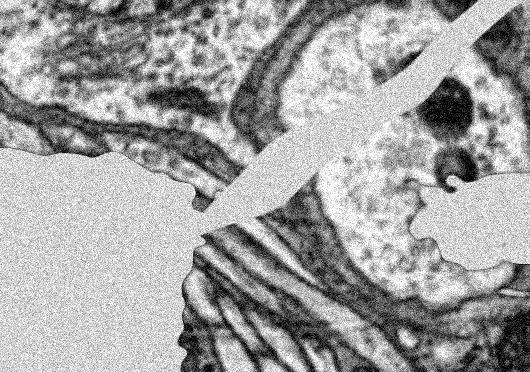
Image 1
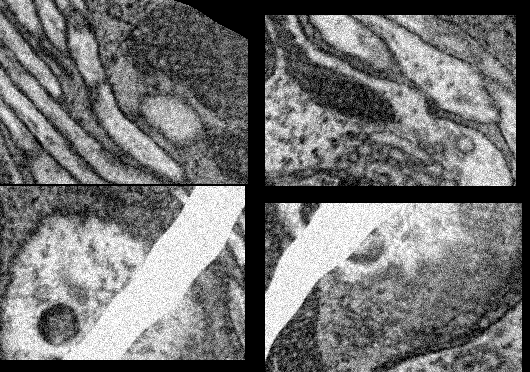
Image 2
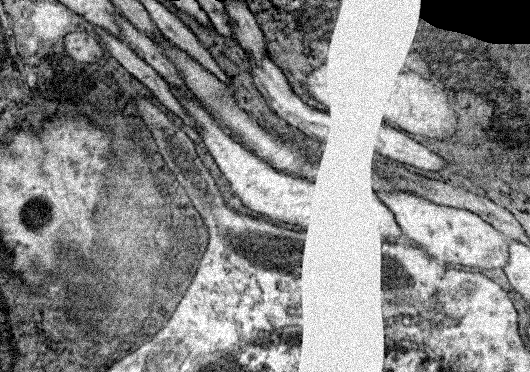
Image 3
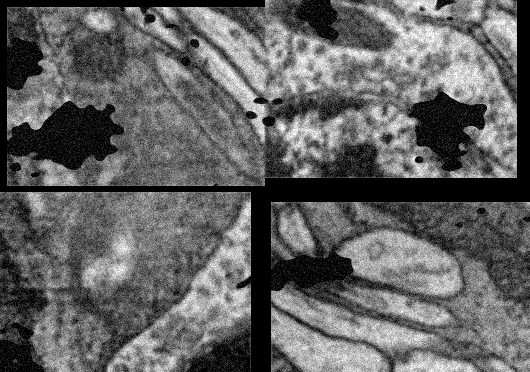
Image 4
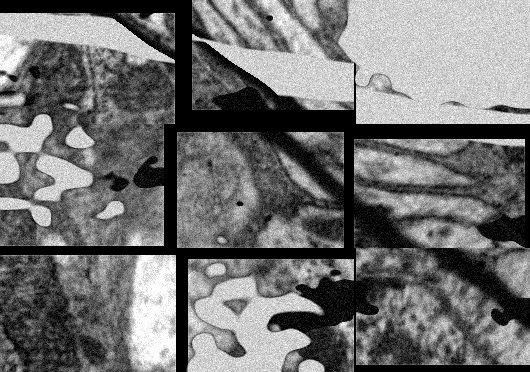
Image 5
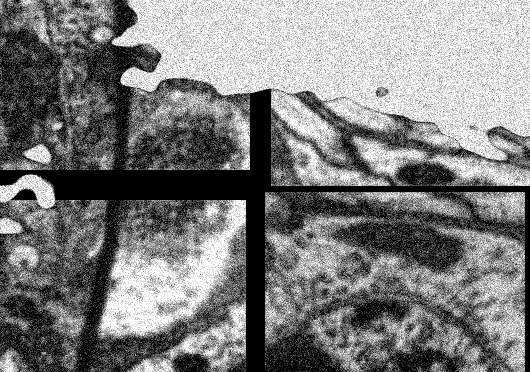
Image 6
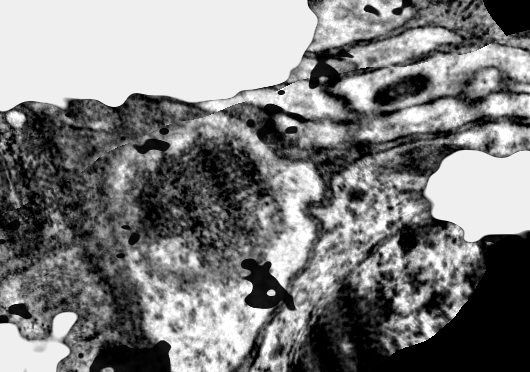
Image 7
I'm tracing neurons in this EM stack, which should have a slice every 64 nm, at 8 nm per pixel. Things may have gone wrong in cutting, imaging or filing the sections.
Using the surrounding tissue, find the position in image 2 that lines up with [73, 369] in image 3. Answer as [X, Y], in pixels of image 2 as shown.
[370, 346]

